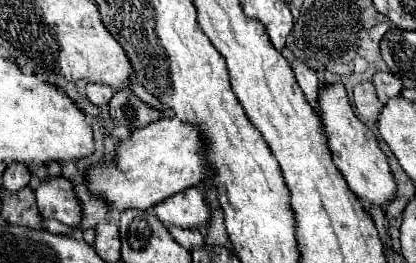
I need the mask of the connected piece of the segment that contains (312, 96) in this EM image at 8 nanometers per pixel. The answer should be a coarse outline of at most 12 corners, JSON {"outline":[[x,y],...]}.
{"outline":[[294,60],[294,74],[306,100],[318,106],[318,76],[304,62]]}

